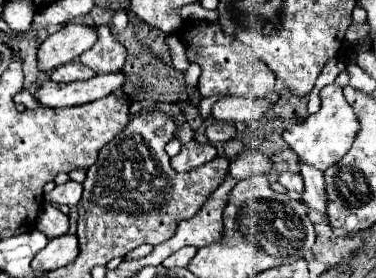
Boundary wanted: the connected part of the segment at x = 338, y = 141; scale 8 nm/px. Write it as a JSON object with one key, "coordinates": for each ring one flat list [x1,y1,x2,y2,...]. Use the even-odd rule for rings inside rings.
{"coordinates":[[326,85,324,89,320,89,320,101,322,101,322,105,314,115,310,115,304,123,288,125,282,137,288,143,288,147,302,161,306,161,306,165,326,171,330,165,338,163,344,157,344,153,350,149,350,145,354,141,354,133,358,131,358,121,356,121,354,109,342,95,342,87]]}

